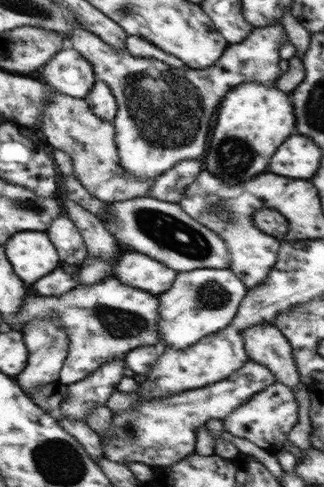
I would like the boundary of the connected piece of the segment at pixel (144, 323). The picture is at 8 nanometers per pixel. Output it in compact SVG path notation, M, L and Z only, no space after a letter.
M114 276L105 277L95 285L77 285L59 297L27 295L17 324L21 329L33 320L59 316L69 336L68 357L60 371L60 381L71 385L84 380L103 364L125 359L132 349L159 344L160 301L156 295L125 285Z

